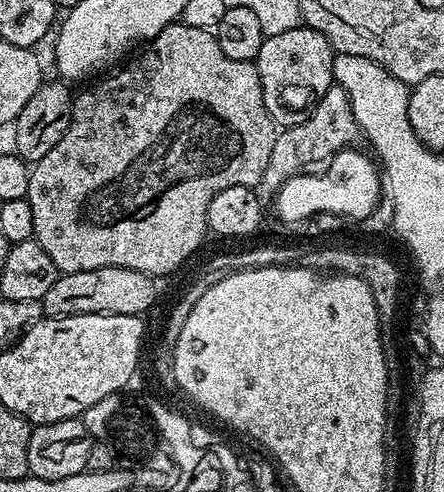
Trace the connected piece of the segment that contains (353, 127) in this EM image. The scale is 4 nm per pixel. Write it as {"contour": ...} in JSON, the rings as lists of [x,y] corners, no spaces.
{"contour":[[[332,86],[324,94],[324,98],[320,98],[320,102],[315,108],[311,108],[306,119],[300,121],[299,124],[289,125],[285,130],[279,131],[274,137],[274,145],[272,146],[272,158],[268,158],[268,166],[264,166],[264,178],[260,178],[258,187],[258,201],[263,206],[270,206],[275,203],[275,197],[279,190],[284,186],[286,180],[296,175],[312,175],[319,171],[318,156],[329,158],[335,156],[338,152],[349,149],[350,144],[354,140],[354,135],[359,135],[360,129],[352,115],[352,106],[350,99],[346,97],[346,91],[337,86]]]}

